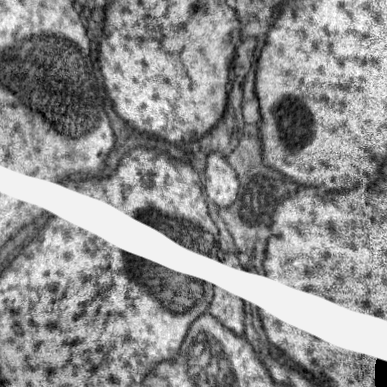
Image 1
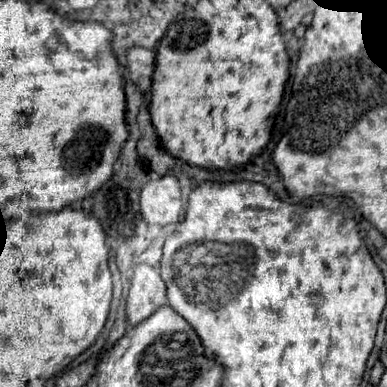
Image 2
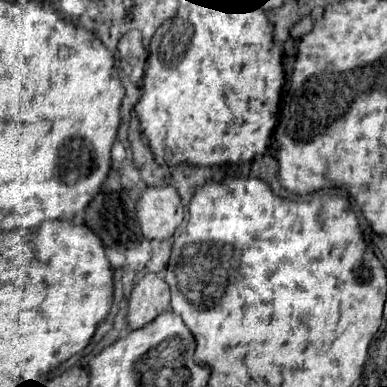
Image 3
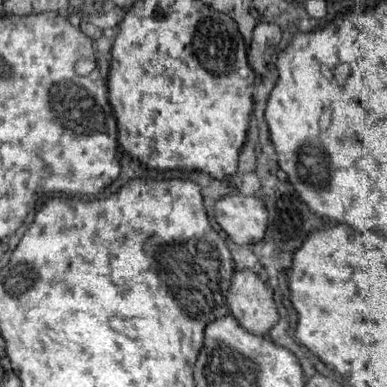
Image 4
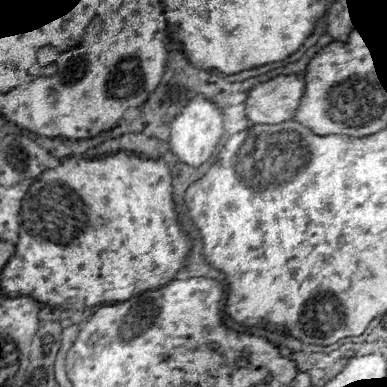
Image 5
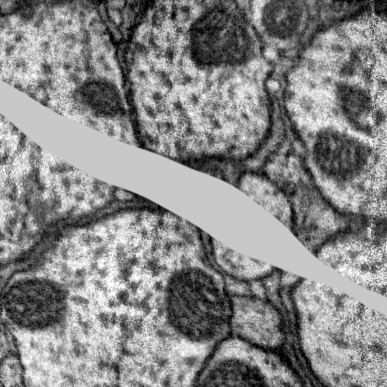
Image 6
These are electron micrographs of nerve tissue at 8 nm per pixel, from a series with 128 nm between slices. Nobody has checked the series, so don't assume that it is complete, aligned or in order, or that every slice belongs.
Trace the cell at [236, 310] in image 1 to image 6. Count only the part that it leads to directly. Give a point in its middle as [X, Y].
[257, 323]

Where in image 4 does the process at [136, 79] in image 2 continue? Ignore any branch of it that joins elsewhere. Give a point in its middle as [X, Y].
[265, 37]

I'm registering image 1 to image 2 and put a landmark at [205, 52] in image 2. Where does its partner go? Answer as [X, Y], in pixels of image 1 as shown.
[192, 32]

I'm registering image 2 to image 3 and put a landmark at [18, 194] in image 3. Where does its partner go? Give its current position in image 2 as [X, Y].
[21, 187]

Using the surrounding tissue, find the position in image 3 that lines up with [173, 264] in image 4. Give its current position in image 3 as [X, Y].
[213, 269]

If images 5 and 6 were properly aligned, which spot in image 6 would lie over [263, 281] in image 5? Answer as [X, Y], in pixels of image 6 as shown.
[77, 257]

